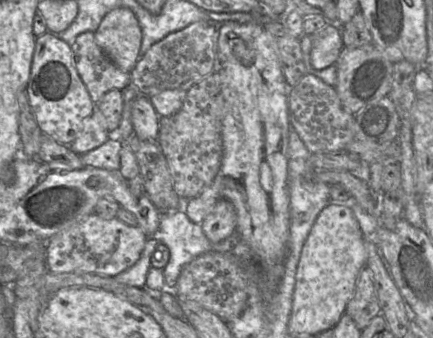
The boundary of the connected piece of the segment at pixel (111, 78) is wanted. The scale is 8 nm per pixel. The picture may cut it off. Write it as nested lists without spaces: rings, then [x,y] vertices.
[[[93,32],[79,34],[70,45],[73,64],[92,101],[97,104],[106,92],[123,90],[131,84],[131,75],[117,67],[97,45]]]

